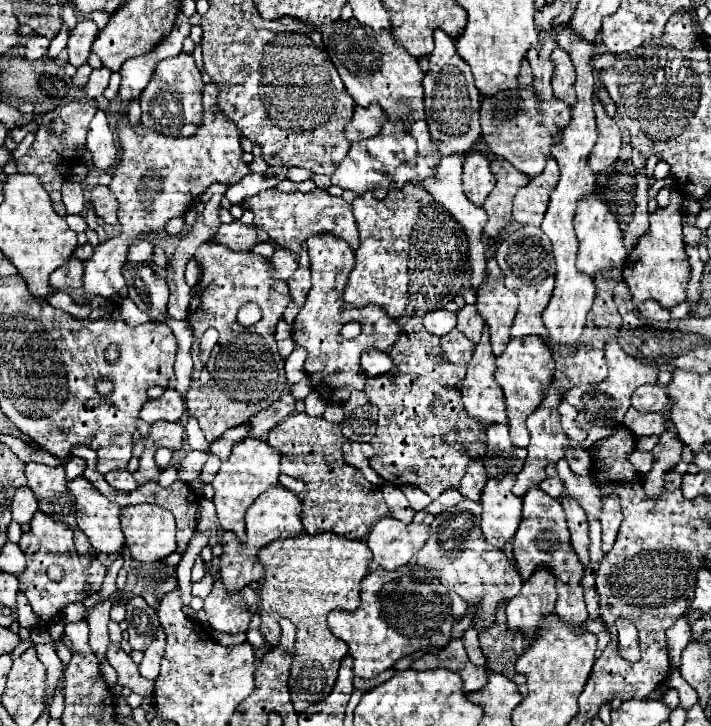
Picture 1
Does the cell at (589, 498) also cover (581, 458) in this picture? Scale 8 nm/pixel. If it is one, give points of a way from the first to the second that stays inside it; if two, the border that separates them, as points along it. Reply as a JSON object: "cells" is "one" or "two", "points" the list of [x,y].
{"cells":"two","points":[[565,458],[574,475],[591,475]]}

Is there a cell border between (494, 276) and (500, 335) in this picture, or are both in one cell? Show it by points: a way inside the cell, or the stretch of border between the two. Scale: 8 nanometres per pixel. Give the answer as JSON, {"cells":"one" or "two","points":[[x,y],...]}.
{"cells":"one","points":[[496,334]]}

